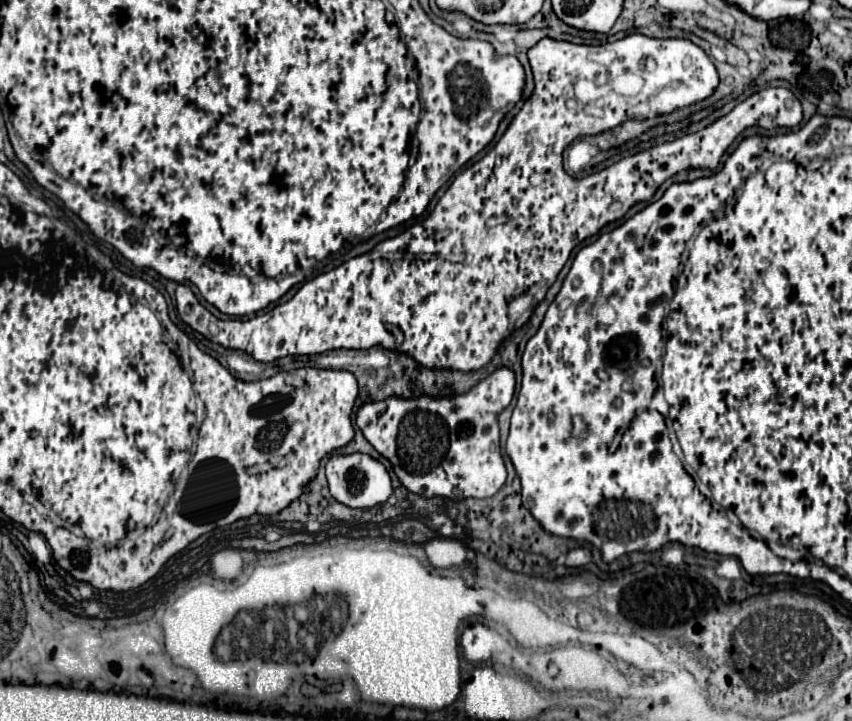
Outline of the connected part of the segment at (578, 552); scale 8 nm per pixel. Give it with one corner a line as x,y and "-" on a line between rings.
577,547
573,551
567,553
567,559
565,559
565,567
583,567
591,561
591,551
585,549
585,547

